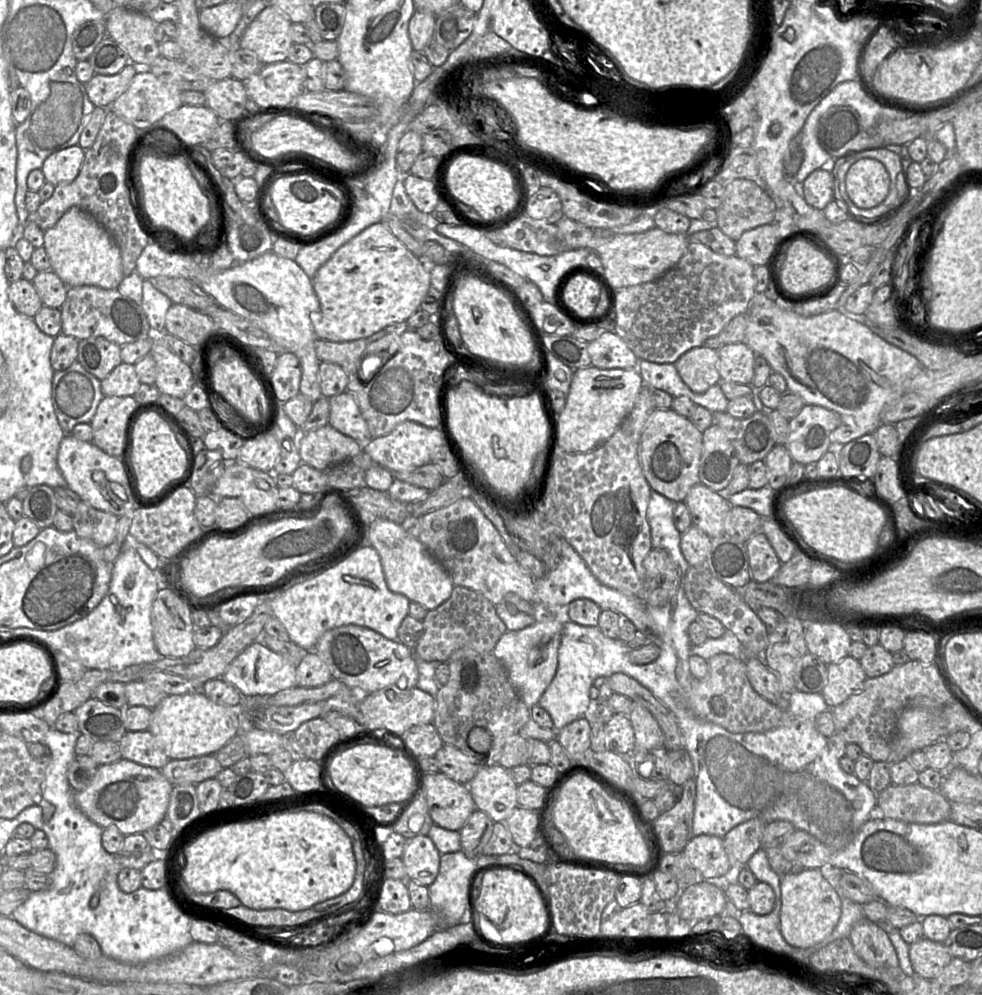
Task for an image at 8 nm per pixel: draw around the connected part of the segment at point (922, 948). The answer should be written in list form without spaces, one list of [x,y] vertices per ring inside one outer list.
[[[927,938],[910,945],[909,957],[914,972],[926,979],[936,979],[953,959],[943,943]]]

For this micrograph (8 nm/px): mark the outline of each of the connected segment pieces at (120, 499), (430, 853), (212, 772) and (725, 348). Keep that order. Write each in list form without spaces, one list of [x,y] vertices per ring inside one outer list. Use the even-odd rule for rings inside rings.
[[[66,434],[59,446],[57,464],[67,487],[75,492],[81,501],[92,507],[121,517],[132,513],[138,506],[129,489],[127,473],[121,459],[108,455],[94,443]]]
[[[428,835],[407,839],[401,857],[405,866],[406,880],[430,886],[438,875],[441,855]]]
[[[205,755],[189,759],[172,759],[161,773],[172,785],[193,784],[215,778],[223,769],[214,755]]]
[[[745,342],[723,344],[718,356],[718,371],[722,381],[751,385],[757,355]]]

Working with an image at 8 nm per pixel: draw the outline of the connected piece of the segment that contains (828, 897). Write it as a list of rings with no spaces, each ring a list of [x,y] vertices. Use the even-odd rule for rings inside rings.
[[[806,869],[800,874],[789,872],[781,880],[780,931],[785,941],[796,948],[809,948],[828,937],[838,924],[841,897],[820,869]]]

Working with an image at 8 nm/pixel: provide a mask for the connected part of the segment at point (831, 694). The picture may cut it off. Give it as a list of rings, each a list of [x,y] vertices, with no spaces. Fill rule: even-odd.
[[[847,655],[840,662],[828,665],[828,679],[821,695],[827,706],[833,708],[859,692],[866,678],[860,661]]]

